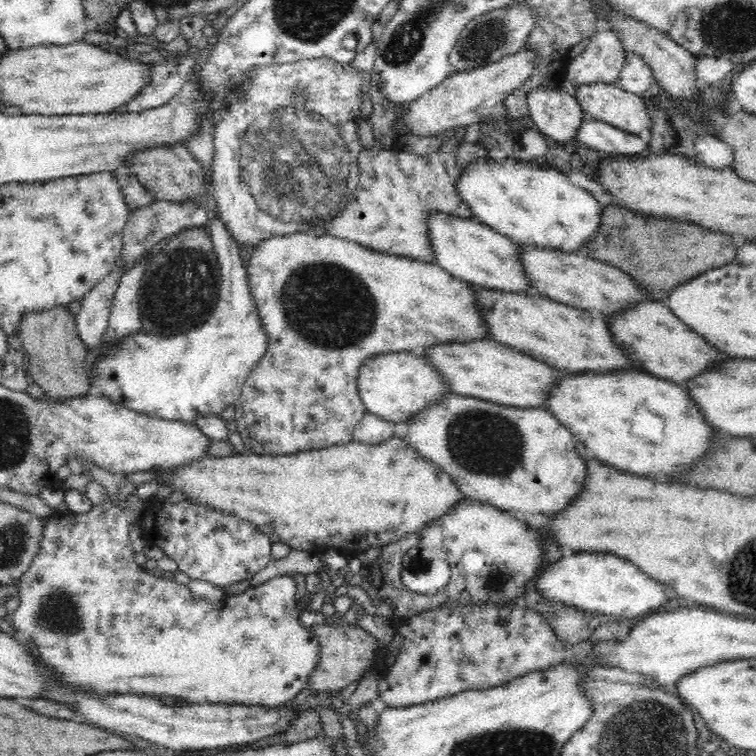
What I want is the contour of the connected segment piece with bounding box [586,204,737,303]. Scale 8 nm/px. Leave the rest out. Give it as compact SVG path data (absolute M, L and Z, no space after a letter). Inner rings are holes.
M614 204L602 208L602 224L598 226L598 232L590 238L586 246L590 257L628 273L634 281L638 281L648 291L650 298L663 303L678 284L684 284L698 274L732 262L737 250L728 233L706 229L690 221L641 215Z

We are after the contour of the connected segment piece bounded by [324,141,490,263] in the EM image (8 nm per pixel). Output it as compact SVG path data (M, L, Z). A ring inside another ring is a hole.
M378 141L371 149L362 147L358 154L358 164L360 167L359 184L357 190L352 194L352 198L347 201L344 210L341 210L334 218L328 220L324 227L328 235L357 242L368 249L375 249L381 253L412 257L425 263L434 263L434 247L428 235L428 216L430 212L443 212L458 218L473 219L470 207L462 201L458 195L457 183L462 170L472 162L480 158L490 159L490 154L483 144L464 143L457 146L448 153L438 150L420 156L412 154L400 147L398 143L394 147L386 147Z

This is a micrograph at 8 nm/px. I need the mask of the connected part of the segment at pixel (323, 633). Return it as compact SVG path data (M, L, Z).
M346 620L342 626L314 625L310 626L314 639L320 645L320 658L317 670L310 676L308 688L317 692L338 692L352 682L359 682L364 674L374 667L376 660L377 642L366 630L358 625L353 625L351 620Z

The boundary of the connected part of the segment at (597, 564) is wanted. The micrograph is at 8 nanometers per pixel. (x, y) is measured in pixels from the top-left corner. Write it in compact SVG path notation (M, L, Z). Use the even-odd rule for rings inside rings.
M567 552L558 562L544 566L538 578L534 578L534 586L547 600L600 616L644 617L654 614L666 600L678 600L669 588L648 577L632 562L602 552Z

